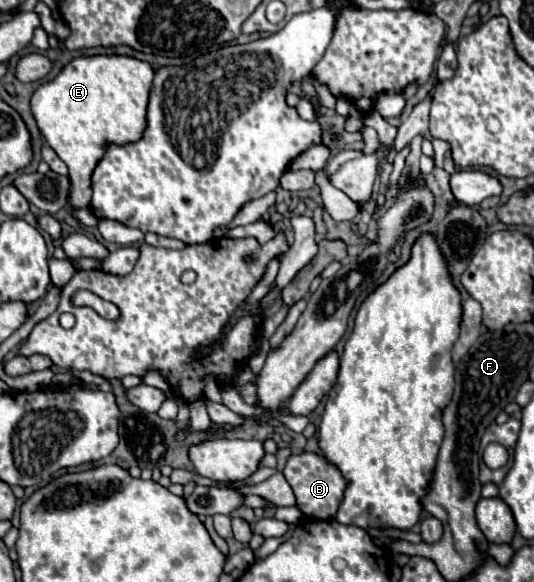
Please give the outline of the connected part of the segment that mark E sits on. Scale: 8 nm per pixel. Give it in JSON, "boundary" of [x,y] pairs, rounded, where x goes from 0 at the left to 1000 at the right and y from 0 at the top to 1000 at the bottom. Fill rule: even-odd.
{"boundary":[[[152,98],[133,105],[114,129],[77,146],[58,170],[58,191],[88,249],[129,287],[133,352],[170,352],[170,297],[193,273],[200,249],[260,242],[275,218],[275,174],[287,119],[245,98]]]}

